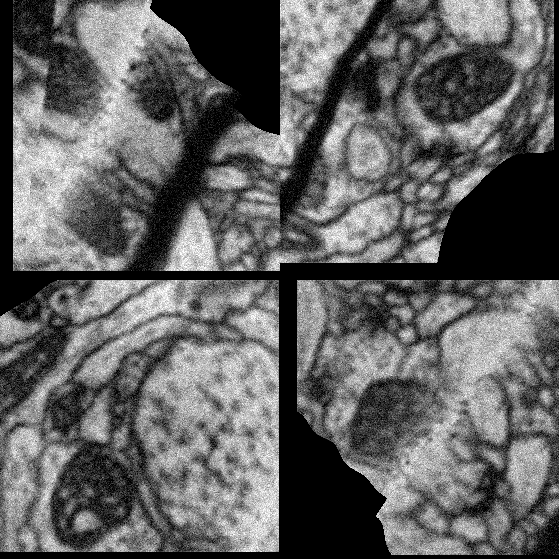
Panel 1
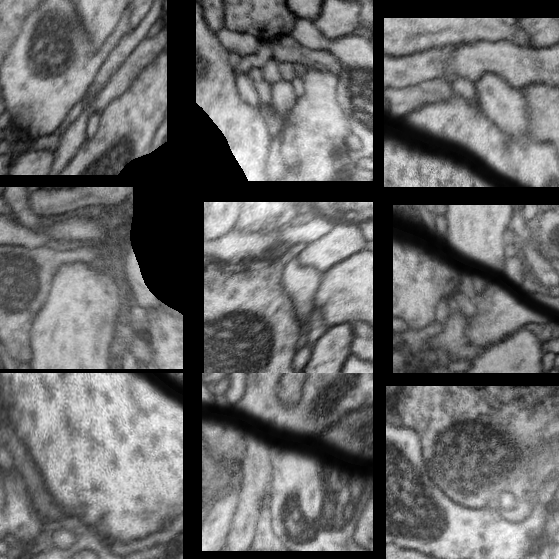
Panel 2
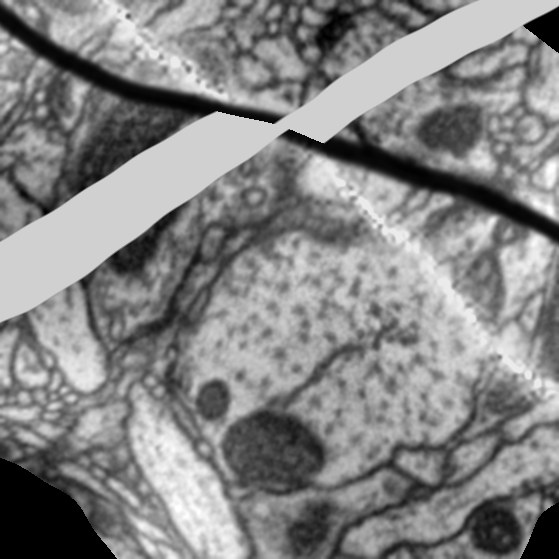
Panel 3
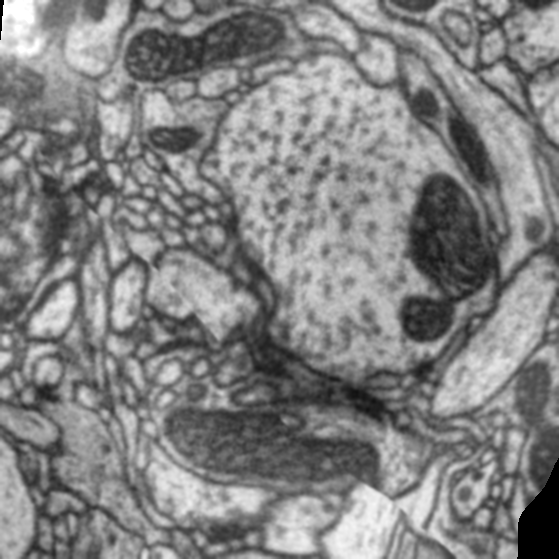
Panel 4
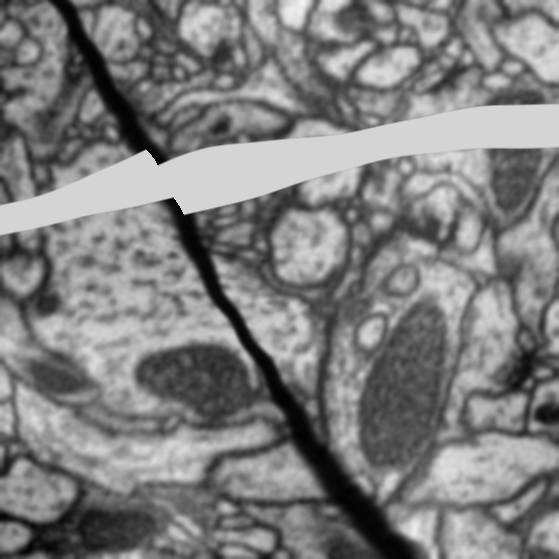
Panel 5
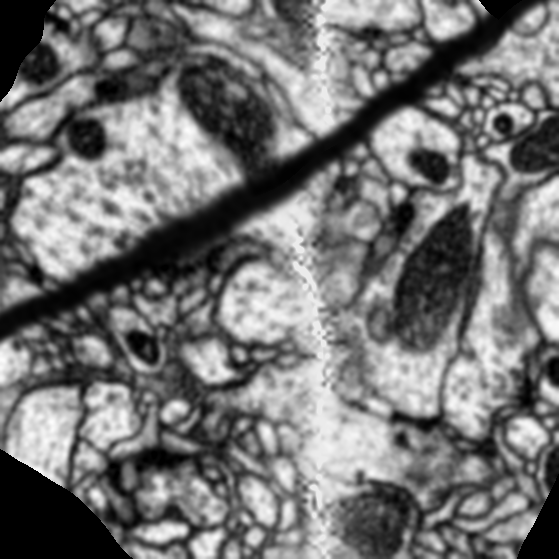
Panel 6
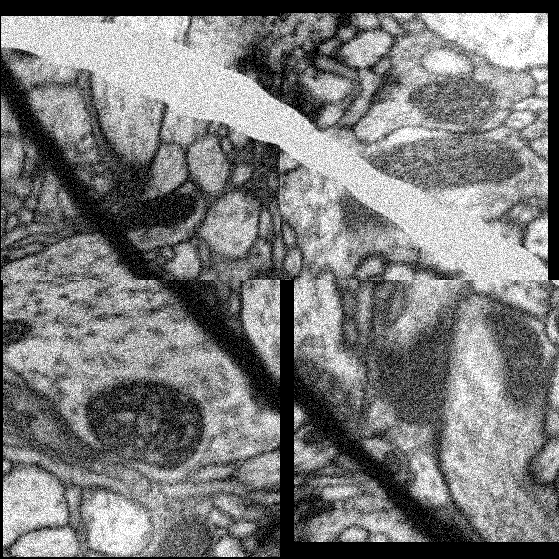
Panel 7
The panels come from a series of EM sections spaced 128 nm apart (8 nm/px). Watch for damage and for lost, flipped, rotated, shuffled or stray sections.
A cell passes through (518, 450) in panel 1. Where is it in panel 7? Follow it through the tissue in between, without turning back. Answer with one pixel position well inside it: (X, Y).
(233, 223)

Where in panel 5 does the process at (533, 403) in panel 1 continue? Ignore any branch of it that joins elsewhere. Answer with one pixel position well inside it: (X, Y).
(223, 121)

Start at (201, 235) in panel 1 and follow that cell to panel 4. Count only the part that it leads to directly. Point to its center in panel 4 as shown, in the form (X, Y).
(373, 511)

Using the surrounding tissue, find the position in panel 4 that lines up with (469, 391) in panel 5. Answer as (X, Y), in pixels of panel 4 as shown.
(271, 503)

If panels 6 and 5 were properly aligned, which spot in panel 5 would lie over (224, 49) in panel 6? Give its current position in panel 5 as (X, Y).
(107, 444)

